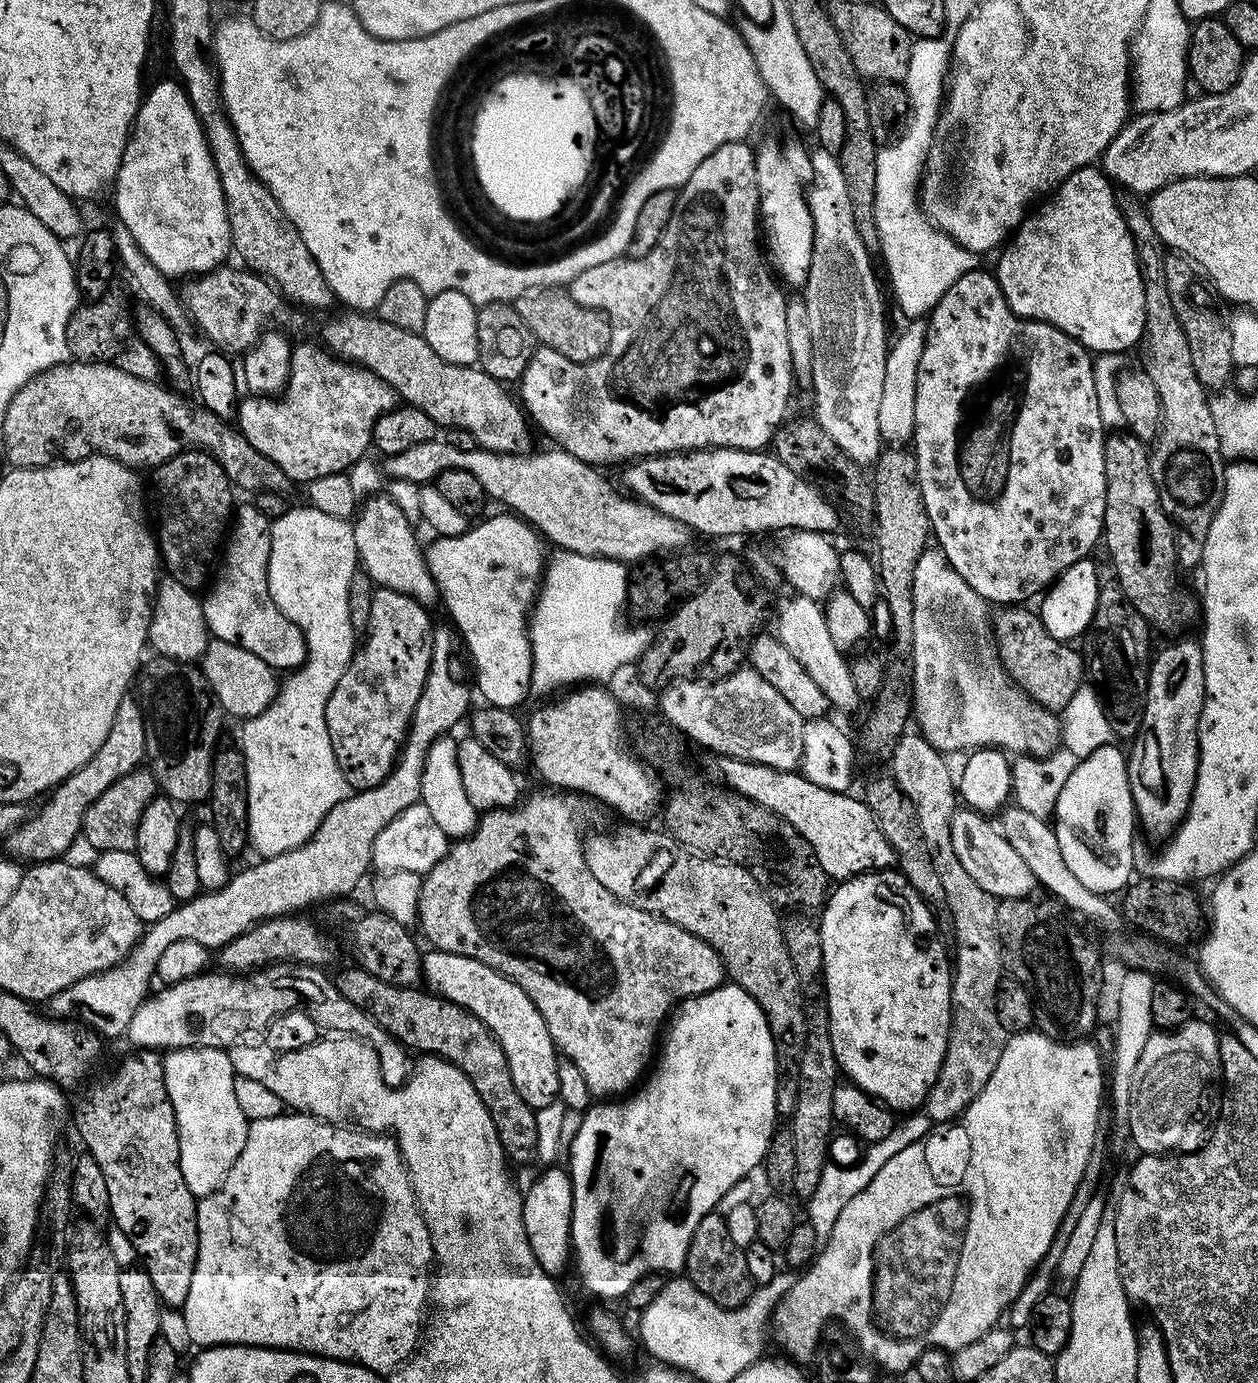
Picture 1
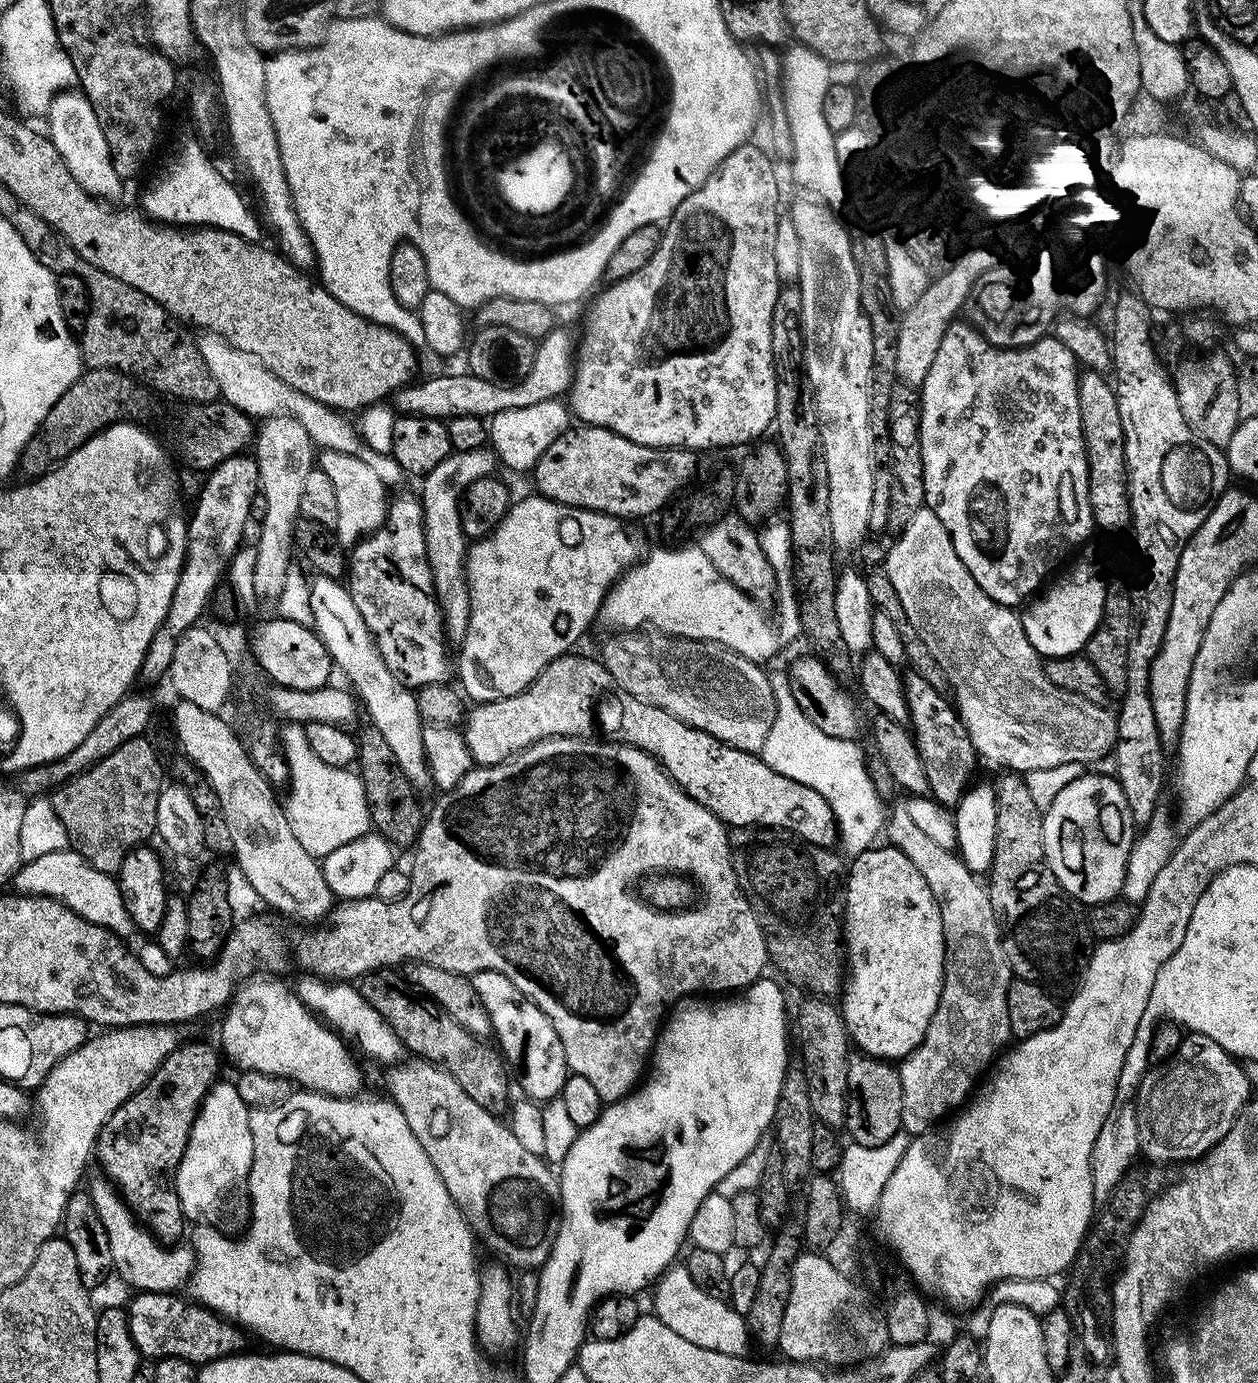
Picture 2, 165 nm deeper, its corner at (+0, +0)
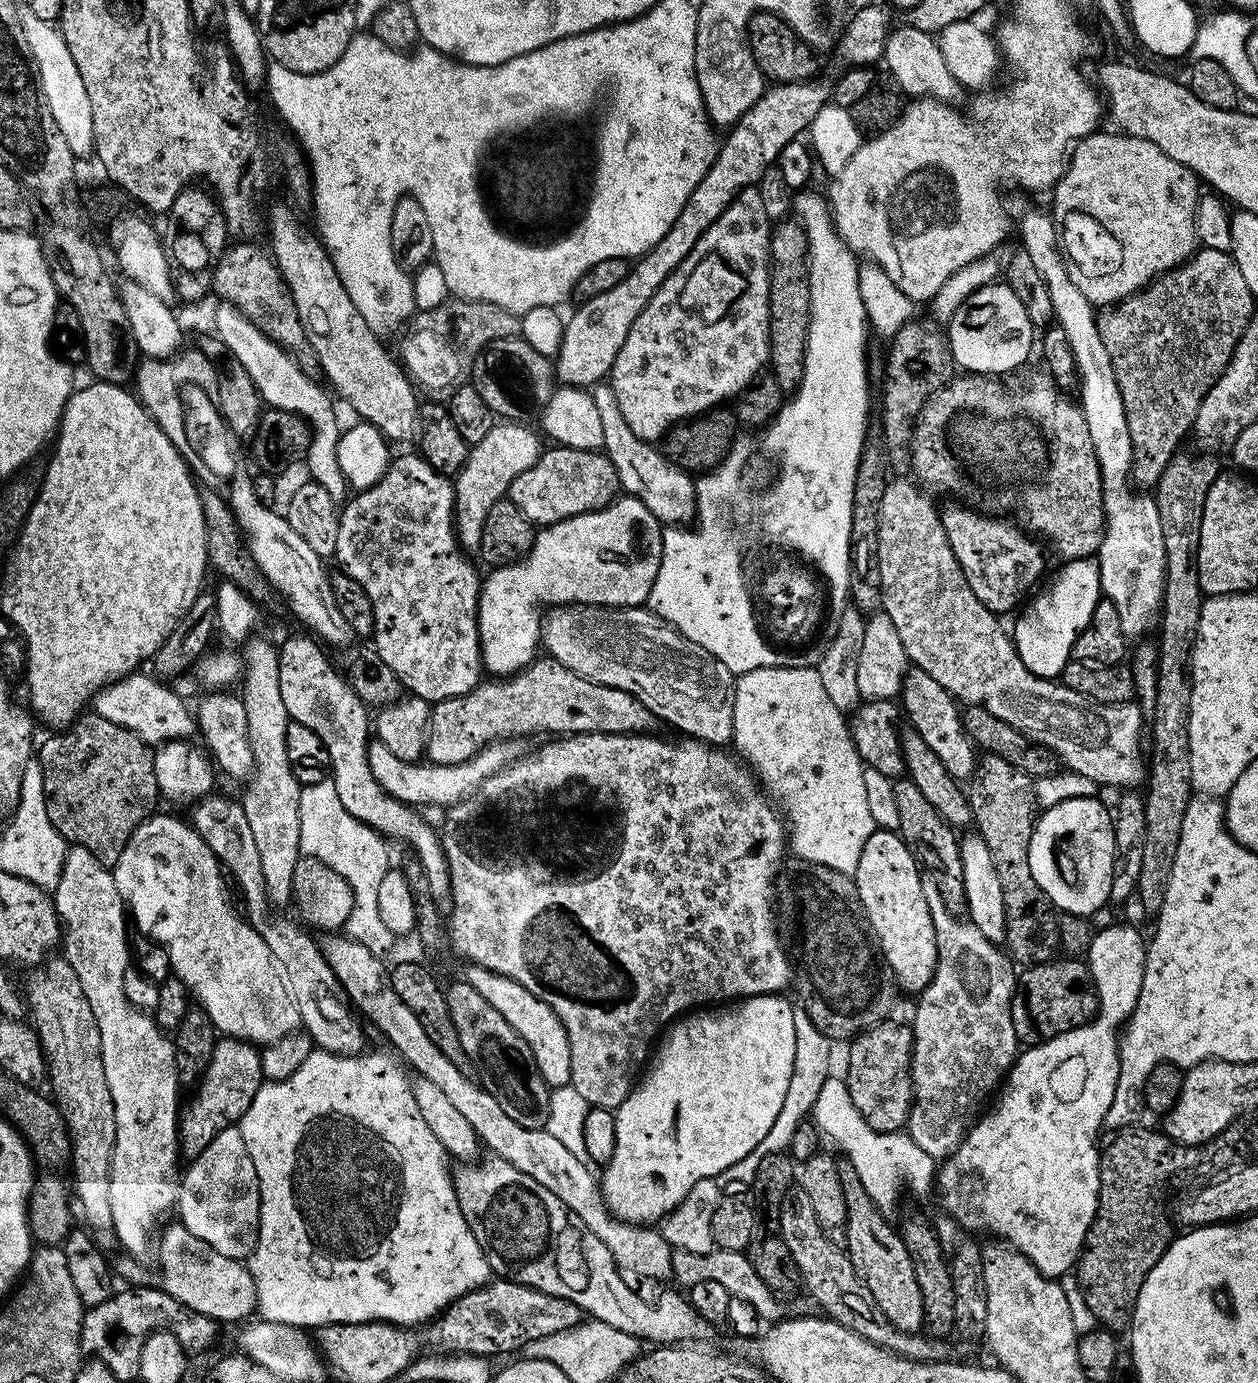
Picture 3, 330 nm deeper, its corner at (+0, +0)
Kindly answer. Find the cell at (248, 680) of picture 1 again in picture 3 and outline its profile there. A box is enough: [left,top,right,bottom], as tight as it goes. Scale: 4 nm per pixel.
[368,738,521,806]

